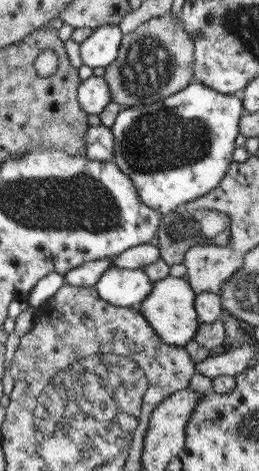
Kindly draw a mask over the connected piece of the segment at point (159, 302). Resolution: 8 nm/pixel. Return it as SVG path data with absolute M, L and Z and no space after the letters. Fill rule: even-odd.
M165 278L155 282L155 292L147 298L147 302L139 304L139 310L153 326L155 334L169 346L185 348L197 334L199 316L195 312L195 292L191 292L183 278Z

